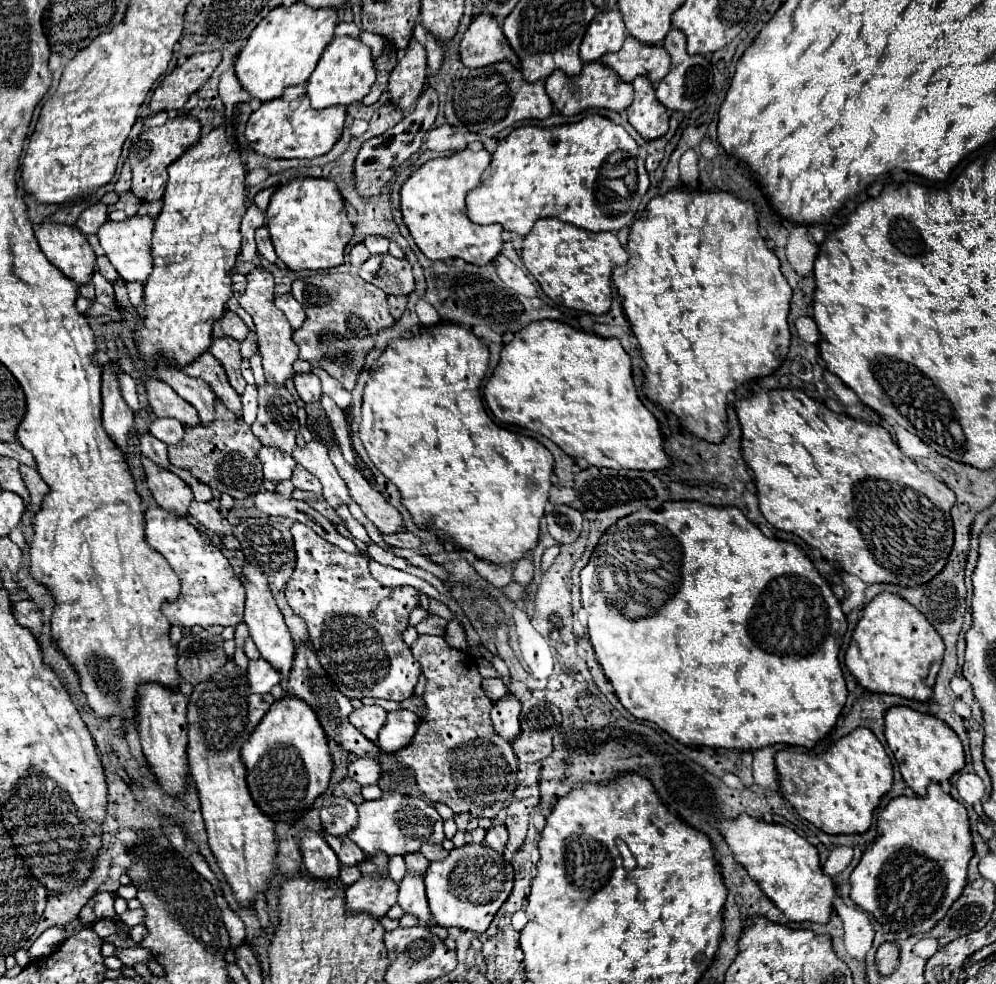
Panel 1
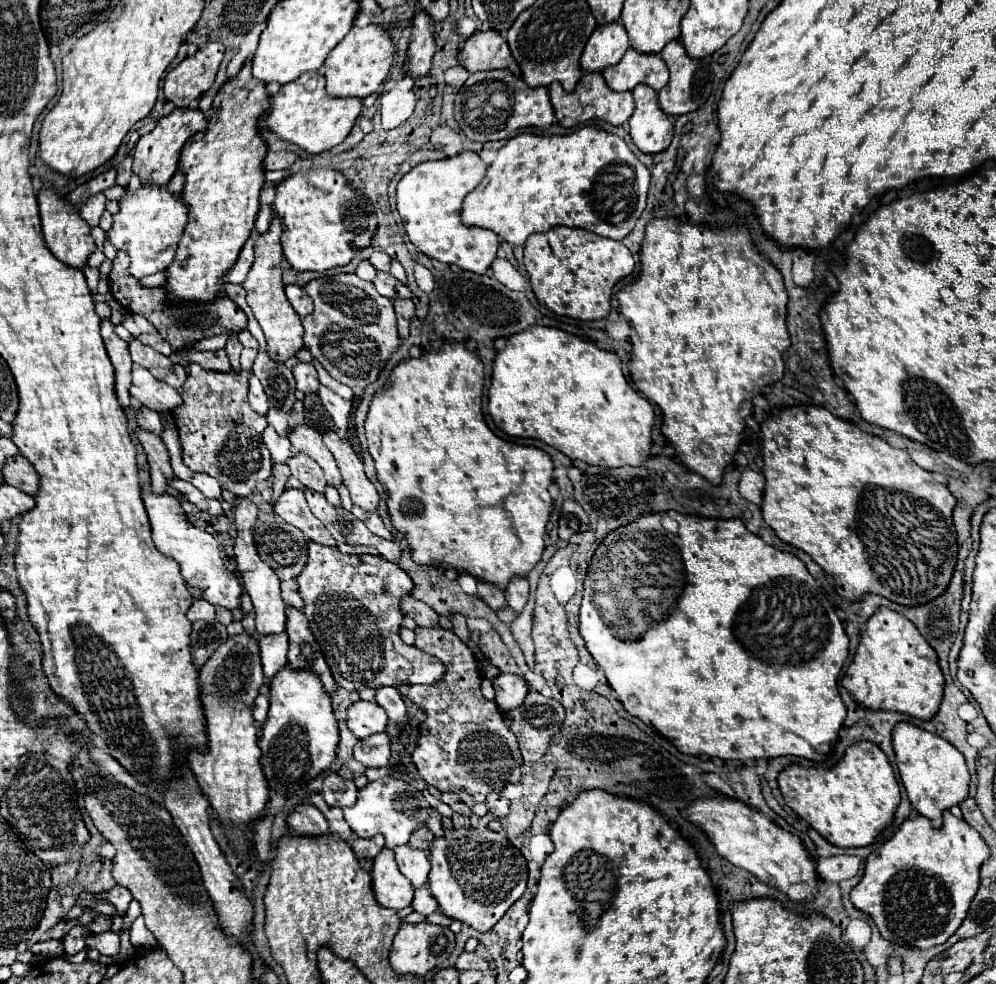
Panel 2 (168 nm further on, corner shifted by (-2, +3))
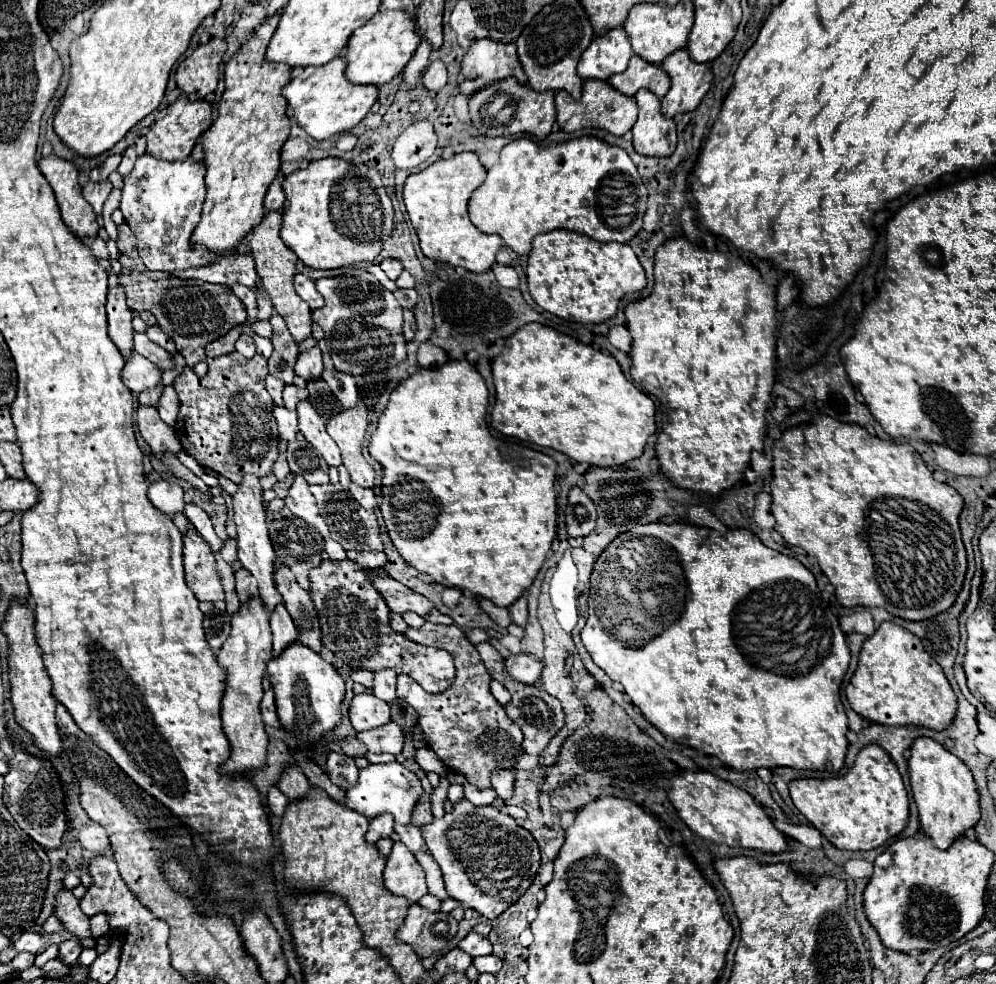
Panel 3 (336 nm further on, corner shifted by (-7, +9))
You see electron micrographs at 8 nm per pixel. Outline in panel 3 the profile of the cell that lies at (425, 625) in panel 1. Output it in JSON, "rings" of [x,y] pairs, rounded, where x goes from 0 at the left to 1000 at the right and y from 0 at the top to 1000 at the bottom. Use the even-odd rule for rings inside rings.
{"rings":[[[391,585],[377,587],[377,598],[383,602],[383,606],[387,608],[391,620],[397,622],[397,624],[419,622],[421,626],[427,628],[435,620],[433,610],[413,602],[413,598],[409,598],[407,593],[403,593],[403,591],[399,591]]]}

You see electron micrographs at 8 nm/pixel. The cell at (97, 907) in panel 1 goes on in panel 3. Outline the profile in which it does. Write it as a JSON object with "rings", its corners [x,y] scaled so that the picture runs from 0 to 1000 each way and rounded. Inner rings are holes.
{"rings":[[[73,951],[73,953],[69,953],[69,955],[65,955],[65,957],[59,959],[59,976],[63,976],[65,980],[71,982],[71,980],[77,978],[81,965],[83,965],[83,961],[81,961],[79,953]]]}

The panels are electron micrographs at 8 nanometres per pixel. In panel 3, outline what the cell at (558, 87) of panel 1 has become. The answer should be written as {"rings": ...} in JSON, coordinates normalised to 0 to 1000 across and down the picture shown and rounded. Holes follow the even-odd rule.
{"rings":[[[587,81],[583,102],[575,102],[571,93],[561,91],[557,96],[557,110],[559,110],[559,124],[567,134],[577,134],[583,130],[605,130],[613,136],[626,138],[632,134],[640,122],[640,106],[636,98],[626,98],[621,91],[615,91],[609,83],[603,81]]]}

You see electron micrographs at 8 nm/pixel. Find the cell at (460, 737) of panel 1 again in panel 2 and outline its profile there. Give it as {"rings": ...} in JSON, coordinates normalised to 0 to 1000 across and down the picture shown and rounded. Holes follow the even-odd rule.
{"rings":[[[418,638],[418,652],[416,657],[442,669],[448,677],[448,687],[444,693],[436,697],[400,697],[400,703],[422,717],[428,726],[428,732],[422,736],[422,752],[420,760],[414,766],[414,772],[424,789],[424,793],[442,805],[458,805],[466,813],[468,819],[476,819],[480,815],[486,815],[488,809],[496,803],[506,803],[508,797],[520,795],[520,787],[524,787],[524,768],[520,762],[520,754],[512,740],[506,736],[504,724],[498,717],[498,713],[492,713],[484,709],[482,703],[482,683],[480,683],[480,671],[476,663],[452,640],[446,638]]]}

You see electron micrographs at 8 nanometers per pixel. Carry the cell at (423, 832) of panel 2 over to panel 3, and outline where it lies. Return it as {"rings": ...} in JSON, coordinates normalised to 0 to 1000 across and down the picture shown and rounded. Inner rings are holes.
{"rings":[[[425,807],[421,811],[421,817],[417,819],[417,825],[415,825],[415,837],[425,841],[427,837],[431,837],[431,833],[435,833],[435,827],[433,827],[433,815],[431,815],[431,807]]]}

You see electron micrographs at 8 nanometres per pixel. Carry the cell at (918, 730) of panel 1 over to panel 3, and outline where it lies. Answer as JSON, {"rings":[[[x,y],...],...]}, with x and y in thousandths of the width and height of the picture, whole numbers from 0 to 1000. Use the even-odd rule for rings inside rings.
{"rings":[[[931,748],[917,752],[913,768],[913,791],[917,811],[923,823],[925,843],[931,846],[941,862],[949,864],[963,848],[981,837],[983,807],[975,783],[959,766],[951,764],[951,760],[945,760],[941,752]]]}

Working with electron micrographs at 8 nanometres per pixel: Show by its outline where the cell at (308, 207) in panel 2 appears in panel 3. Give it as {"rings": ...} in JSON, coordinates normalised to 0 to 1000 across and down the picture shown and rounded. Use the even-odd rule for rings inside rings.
{"rings":[[[324,161],[310,165],[308,171],[296,173],[284,183],[286,207],[282,211],[284,217],[284,232],[282,242],[284,246],[298,258],[298,262],[310,272],[342,272],[354,270],[358,266],[374,266],[377,260],[383,256],[385,244],[389,244],[395,236],[395,209],[383,185],[379,173],[362,169],[356,171],[352,165],[342,161]],[[342,234],[356,234],[356,242],[344,238]]]}

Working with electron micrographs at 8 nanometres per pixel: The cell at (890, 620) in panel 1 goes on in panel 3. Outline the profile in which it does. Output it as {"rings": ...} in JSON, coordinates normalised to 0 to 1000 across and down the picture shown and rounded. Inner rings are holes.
{"rings":[[[885,632],[879,644],[868,650],[862,679],[854,687],[848,707],[860,726],[891,738],[919,736],[947,742],[955,736],[961,724],[961,707],[953,691],[947,687],[947,679],[931,667],[919,644],[909,642],[909,638],[899,632]]]}

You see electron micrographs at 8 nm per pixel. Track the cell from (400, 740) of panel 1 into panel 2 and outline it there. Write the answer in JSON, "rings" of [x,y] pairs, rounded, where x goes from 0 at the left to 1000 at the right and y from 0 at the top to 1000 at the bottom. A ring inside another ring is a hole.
{"rings":[[[384,697],[378,701],[378,713],[388,722],[390,730],[400,736],[400,738],[406,738],[410,734],[408,730],[408,715],[406,711],[402,709],[400,701],[398,699],[392,699],[392,697]]]}

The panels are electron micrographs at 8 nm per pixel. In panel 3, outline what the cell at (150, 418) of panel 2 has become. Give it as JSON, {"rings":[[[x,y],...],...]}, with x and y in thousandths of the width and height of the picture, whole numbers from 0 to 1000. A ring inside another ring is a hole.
{"rings":[[[158,392],[156,396],[150,396],[150,398],[142,398],[140,400],[140,411],[144,413],[158,413],[160,404],[162,404],[162,398],[164,398],[164,392]]]}

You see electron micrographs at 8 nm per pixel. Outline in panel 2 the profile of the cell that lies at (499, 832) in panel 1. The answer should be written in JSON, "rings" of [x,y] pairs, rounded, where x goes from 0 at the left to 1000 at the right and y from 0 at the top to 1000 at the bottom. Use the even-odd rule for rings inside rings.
{"rings":[[[492,805],[490,807],[490,811],[488,811],[488,819],[490,819],[490,823],[498,829],[498,831],[508,831],[510,829],[510,819],[512,819],[512,815],[506,811],[506,807],[502,807],[502,805]]]}

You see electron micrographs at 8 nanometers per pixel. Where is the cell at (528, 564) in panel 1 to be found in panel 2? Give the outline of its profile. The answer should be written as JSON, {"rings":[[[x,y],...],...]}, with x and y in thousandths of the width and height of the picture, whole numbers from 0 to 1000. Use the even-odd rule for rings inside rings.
{"rings":[[[516,587],[508,600],[508,610],[510,610],[510,616],[522,624],[528,610],[530,610],[530,589],[528,587]]]}

